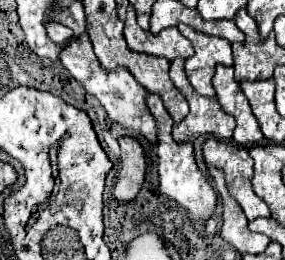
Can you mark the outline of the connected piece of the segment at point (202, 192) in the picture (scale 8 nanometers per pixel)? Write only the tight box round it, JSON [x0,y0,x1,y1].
[146,94,216,230]

